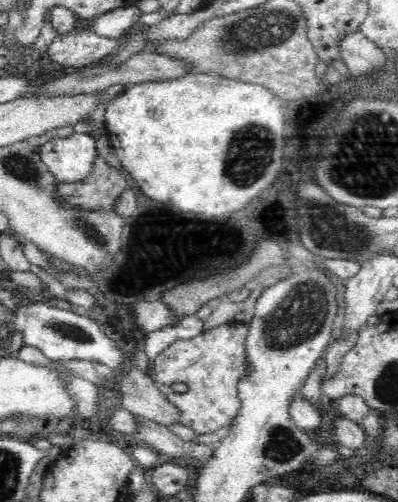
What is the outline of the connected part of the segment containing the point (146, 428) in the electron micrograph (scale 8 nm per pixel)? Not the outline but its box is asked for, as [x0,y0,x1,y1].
[136,415,214,465]

